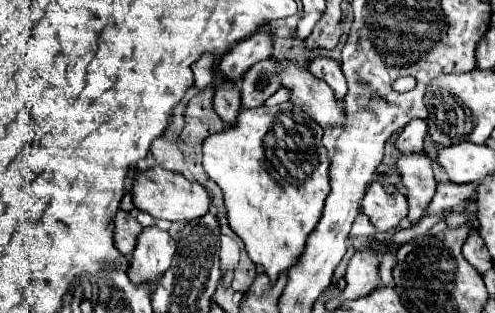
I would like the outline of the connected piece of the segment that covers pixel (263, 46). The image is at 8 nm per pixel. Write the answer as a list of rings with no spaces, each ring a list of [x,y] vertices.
[[[269,22],[259,24],[257,30],[249,38],[235,44],[231,52],[223,56],[223,60],[219,62],[219,72],[233,82],[239,80],[245,74],[245,70],[249,70],[253,64],[271,56],[273,38],[275,36],[269,28]]]

